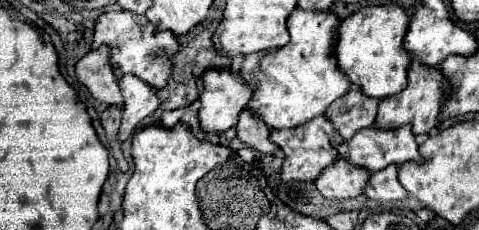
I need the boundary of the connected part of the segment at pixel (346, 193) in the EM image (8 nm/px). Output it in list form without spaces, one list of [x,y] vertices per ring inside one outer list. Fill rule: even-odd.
[[[340,158],[322,170],[314,184],[324,198],[346,200],[356,198],[364,192],[368,176],[370,174],[366,174],[366,170],[358,170],[356,166],[350,166],[350,162],[342,162]]]

